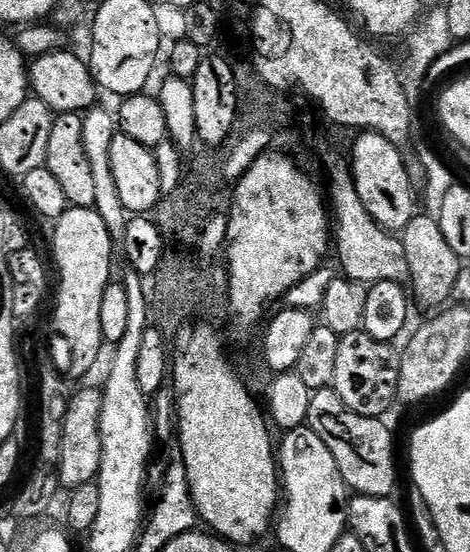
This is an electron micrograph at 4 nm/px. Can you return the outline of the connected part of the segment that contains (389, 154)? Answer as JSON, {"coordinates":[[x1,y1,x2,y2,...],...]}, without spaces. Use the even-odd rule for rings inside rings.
{"coordinates":[[361,131,356,134,357,142,353,145,351,168,353,181,359,191,359,199,363,199,363,207,376,221,390,233,400,234,407,223,415,216,413,209,413,193,415,186,408,179,409,172,403,160,403,153,398,146,378,133],[397,177,401,177,397,181]]}

